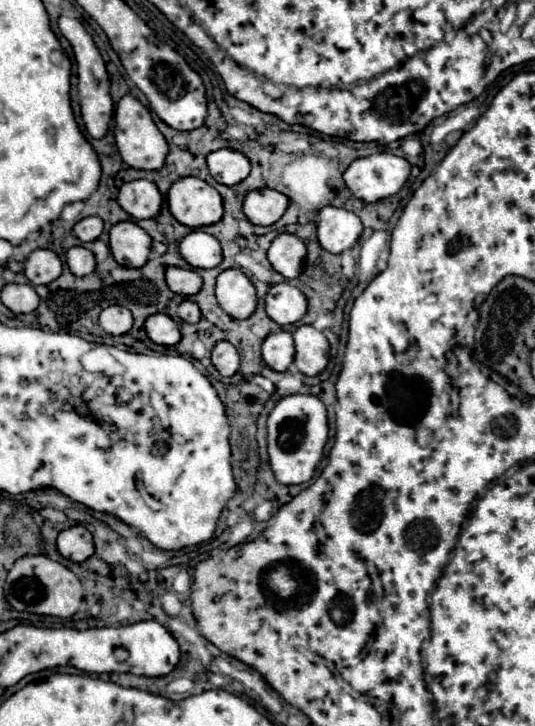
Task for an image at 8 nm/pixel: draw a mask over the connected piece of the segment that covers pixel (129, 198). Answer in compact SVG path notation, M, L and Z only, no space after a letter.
M132 180L120 186L118 190L118 204L126 210L132 218L154 218L160 210L162 196L154 182L150 180Z

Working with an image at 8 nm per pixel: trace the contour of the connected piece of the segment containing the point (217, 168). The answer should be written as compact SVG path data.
M228 148L210 152L206 156L206 164L208 164L212 178L224 186L234 186L250 174L248 158L236 150L228 150Z

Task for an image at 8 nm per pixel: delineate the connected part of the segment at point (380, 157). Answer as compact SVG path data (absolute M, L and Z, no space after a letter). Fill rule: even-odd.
M380 152L354 160L344 172L350 192L364 202L378 202L396 194L410 176L406 158Z

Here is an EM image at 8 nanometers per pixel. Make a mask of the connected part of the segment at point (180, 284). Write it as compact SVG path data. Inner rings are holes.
M170 266L166 270L166 284L172 292L182 294L182 296L192 296L200 290L202 286L202 278L196 274L196 270L192 268L178 268L178 266Z

